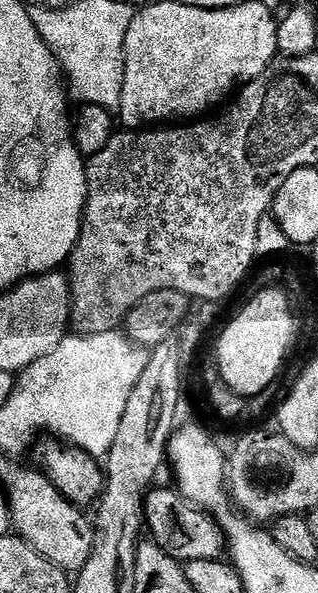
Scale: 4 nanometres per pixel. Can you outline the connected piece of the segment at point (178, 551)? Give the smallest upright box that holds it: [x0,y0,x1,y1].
[145,487,227,565]

